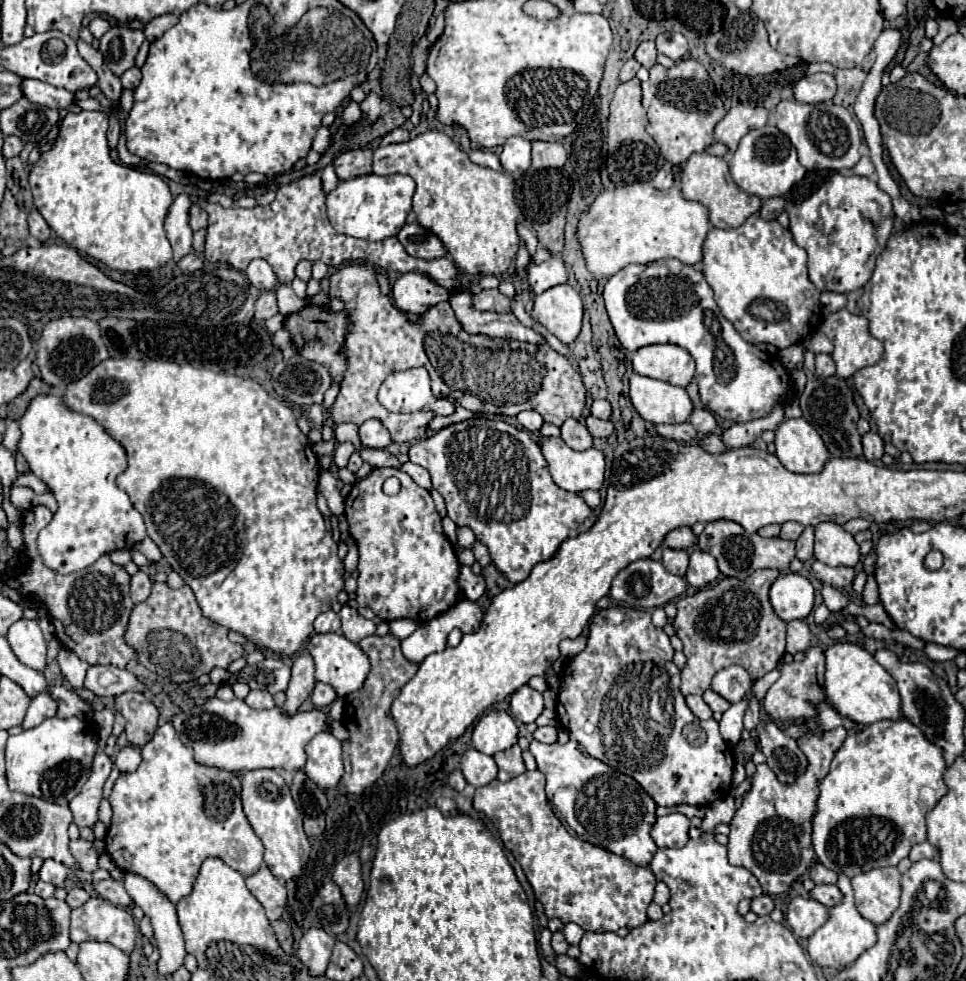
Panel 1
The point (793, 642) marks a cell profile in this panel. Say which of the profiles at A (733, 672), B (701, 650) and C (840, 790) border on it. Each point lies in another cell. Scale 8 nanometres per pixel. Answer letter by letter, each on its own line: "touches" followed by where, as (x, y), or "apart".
A: apart
B: touches (785, 637)
C: apart

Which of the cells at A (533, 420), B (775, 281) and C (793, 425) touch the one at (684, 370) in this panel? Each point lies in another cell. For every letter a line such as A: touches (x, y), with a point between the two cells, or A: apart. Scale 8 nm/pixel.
A: apart
B: apart
C: apart

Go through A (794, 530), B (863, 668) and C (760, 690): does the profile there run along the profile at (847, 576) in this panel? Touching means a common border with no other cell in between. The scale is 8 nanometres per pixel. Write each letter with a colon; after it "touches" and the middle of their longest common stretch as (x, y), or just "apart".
A: apart
B: apart
C: apart

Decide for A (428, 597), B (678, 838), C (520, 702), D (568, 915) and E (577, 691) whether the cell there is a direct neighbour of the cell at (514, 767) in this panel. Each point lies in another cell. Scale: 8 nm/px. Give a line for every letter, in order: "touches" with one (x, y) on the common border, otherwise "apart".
A: apart
B: apart
C: apart
D: touches (512, 778)
E: apart

